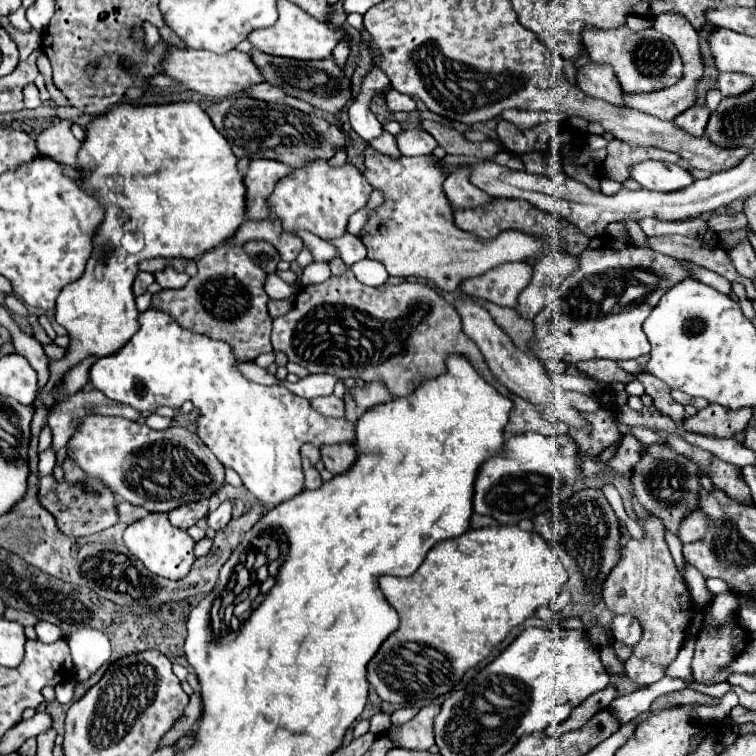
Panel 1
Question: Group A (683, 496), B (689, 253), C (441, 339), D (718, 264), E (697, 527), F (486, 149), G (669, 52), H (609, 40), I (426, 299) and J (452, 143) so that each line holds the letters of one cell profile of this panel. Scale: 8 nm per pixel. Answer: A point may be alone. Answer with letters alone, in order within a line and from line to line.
A
B D
C I
E
F J
G H

